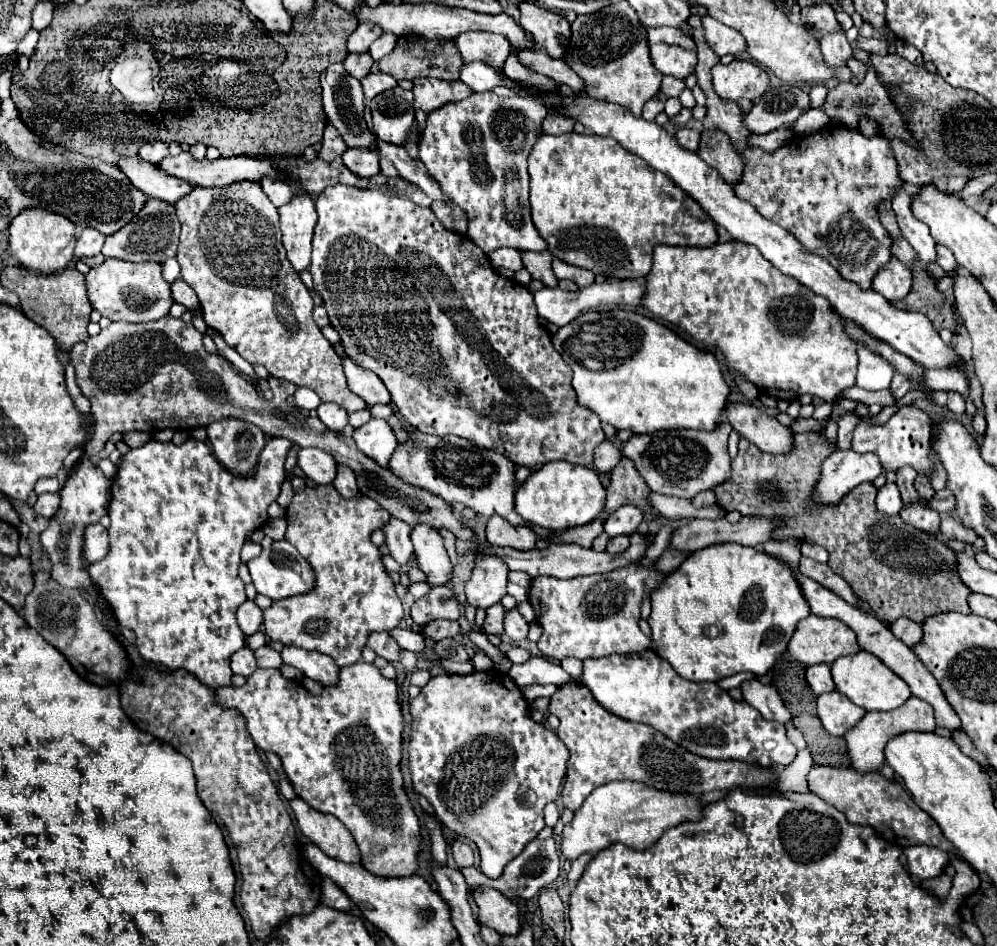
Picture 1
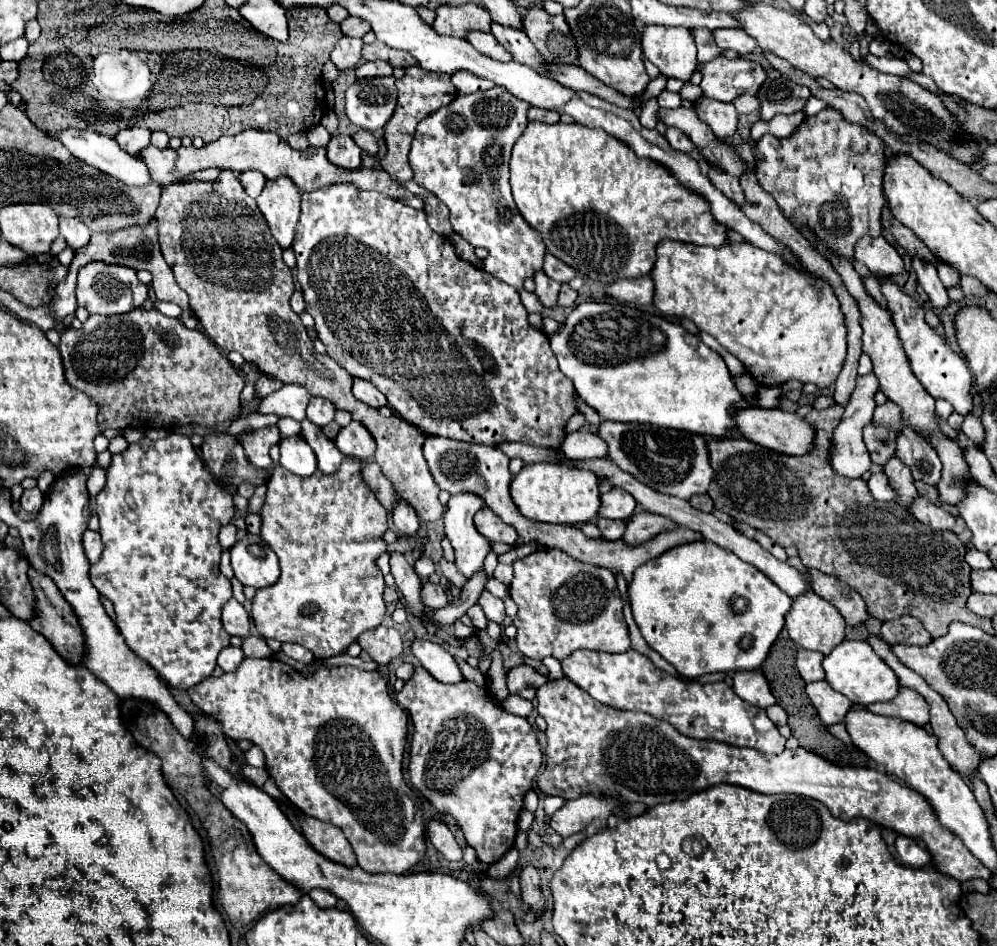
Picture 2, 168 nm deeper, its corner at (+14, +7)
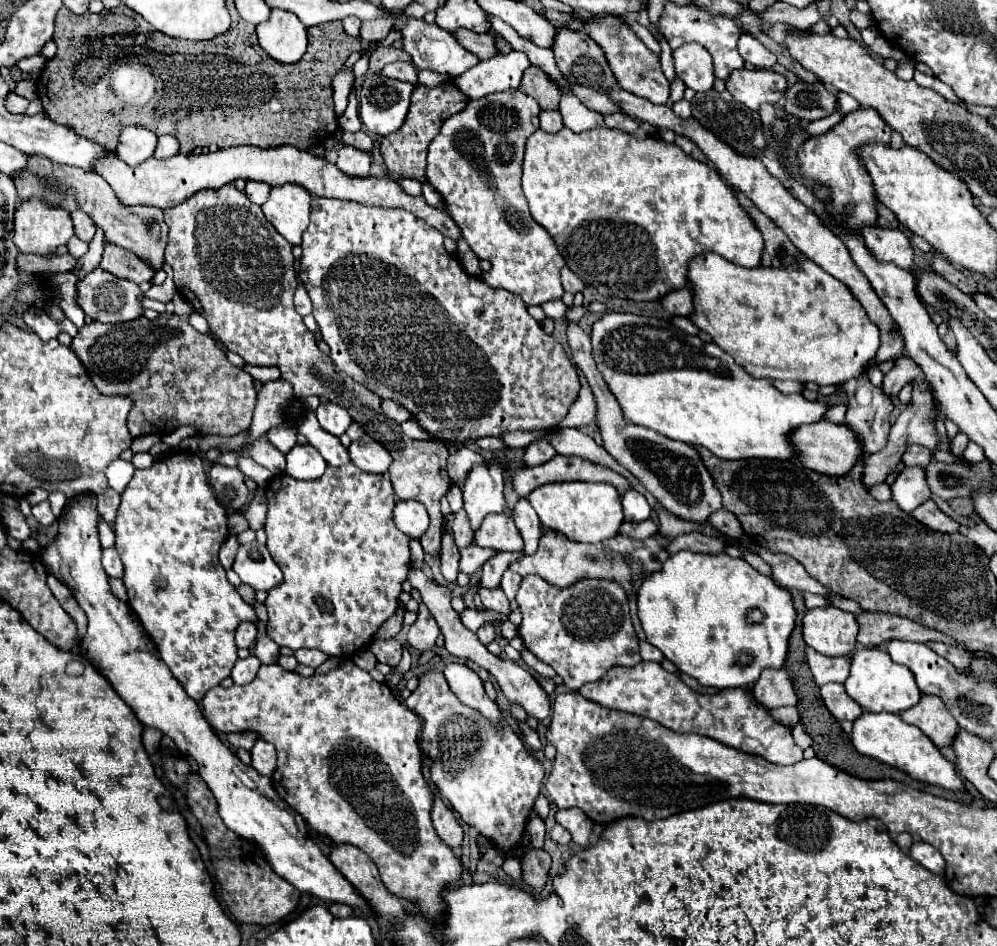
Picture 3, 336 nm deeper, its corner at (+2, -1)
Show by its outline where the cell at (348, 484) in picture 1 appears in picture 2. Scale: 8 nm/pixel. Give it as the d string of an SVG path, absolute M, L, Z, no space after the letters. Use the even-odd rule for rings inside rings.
M308 419L301 421L300 436L304 437L306 443L314 449L314 453L318 457L318 469L324 475L334 475L334 471L338 471L338 467L344 459L344 455L338 451L338 447L322 433L320 427L316 427Z

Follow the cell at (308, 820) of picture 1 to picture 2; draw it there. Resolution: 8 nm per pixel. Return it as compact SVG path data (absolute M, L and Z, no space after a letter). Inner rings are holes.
M298 813L296 815L298 821L300 821L300 827L302 827L302 833L304 837L310 841L310 845L322 853L324 857L336 861L336 863L342 863L342 865L356 865L356 855L350 847L350 843L346 841L344 833L326 823L326 821L320 821L320 819L314 819L314 817L308 817L304 813Z

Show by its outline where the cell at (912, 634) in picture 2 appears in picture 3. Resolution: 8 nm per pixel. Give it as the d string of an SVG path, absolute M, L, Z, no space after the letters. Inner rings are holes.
M928 643L932 651L936 651L938 655L942 655L944 659L948 659L958 673L966 673L970 669L970 663L972 663L972 657L970 653L962 651L962 649L956 649L956 647L950 647L950 645L944 645L944 643Z

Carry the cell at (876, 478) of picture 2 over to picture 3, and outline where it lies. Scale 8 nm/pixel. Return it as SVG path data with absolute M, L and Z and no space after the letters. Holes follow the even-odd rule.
M906 467L892 483L892 495L894 495L894 501L902 507L902 511L912 513L918 505L930 499L930 487L926 483L926 469Z

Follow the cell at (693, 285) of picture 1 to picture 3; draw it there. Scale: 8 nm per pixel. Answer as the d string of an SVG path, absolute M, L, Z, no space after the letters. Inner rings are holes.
M706 253L706 255L700 255L696 257L694 261L690 261L690 271L688 271L688 279L690 279L690 287L694 289L694 307L696 311L692 313L692 323L698 325L702 331L706 331L712 341L728 351L730 357L736 359L738 365L742 365L750 375L754 377L766 377L770 381L776 381L776 379L792 379L792 381L800 381L800 383L808 383L808 381L814 381L818 385L836 385L836 383L844 383L852 377L858 377L862 371L868 369L870 361L874 359L878 347L880 347L880 331L878 327L870 321L870 317L866 315L864 307L858 303L858 299L850 293L850 289L834 279L830 273L826 273L818 263L810 261L810 259L804 259L804 261L798 261L790 267L740 267L736 263L730 263L726 259L722 259L720 255L714 255L714 253Z

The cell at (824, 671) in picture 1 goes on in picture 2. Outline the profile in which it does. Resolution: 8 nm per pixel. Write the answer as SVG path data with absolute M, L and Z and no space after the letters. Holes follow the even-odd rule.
M800 649L796 655L796 667L806 683L810 681L822 681L824 679L824 669L822 669L822 653Z

